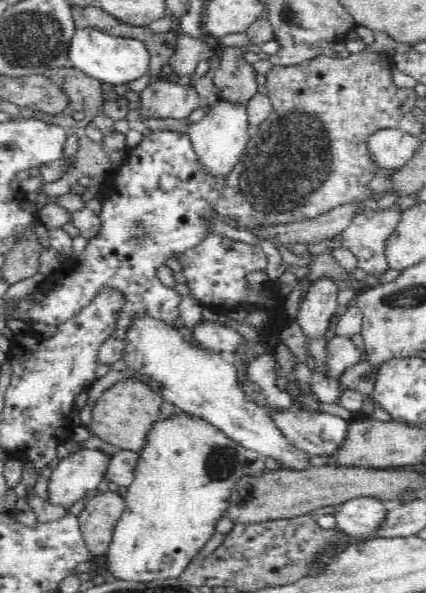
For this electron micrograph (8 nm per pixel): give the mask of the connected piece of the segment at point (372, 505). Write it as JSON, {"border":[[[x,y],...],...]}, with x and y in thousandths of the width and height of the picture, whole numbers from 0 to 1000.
{"border":[[[836,840],[796,853],[784,867],[791,892],[850,911],[876,907],[894,892],[920,852],[894,848],[876,840]]]}

